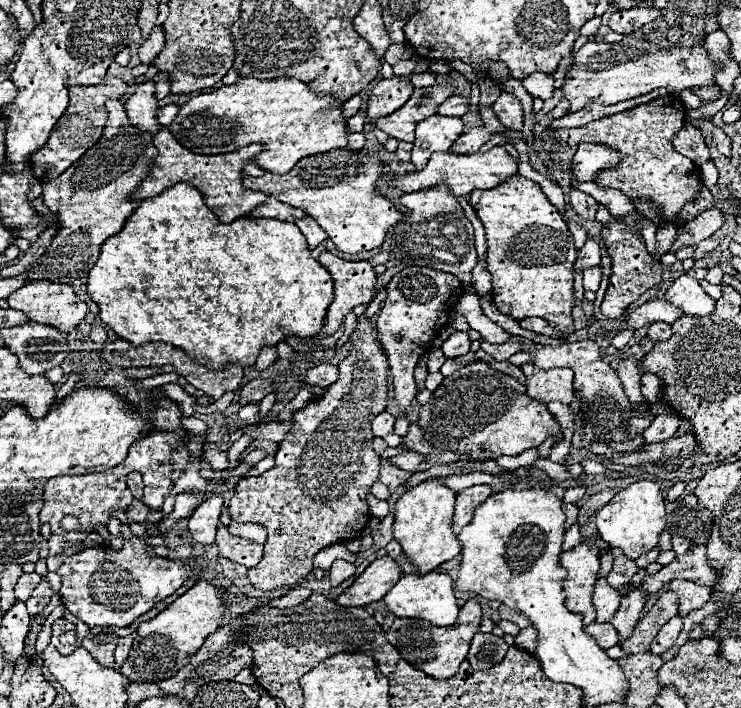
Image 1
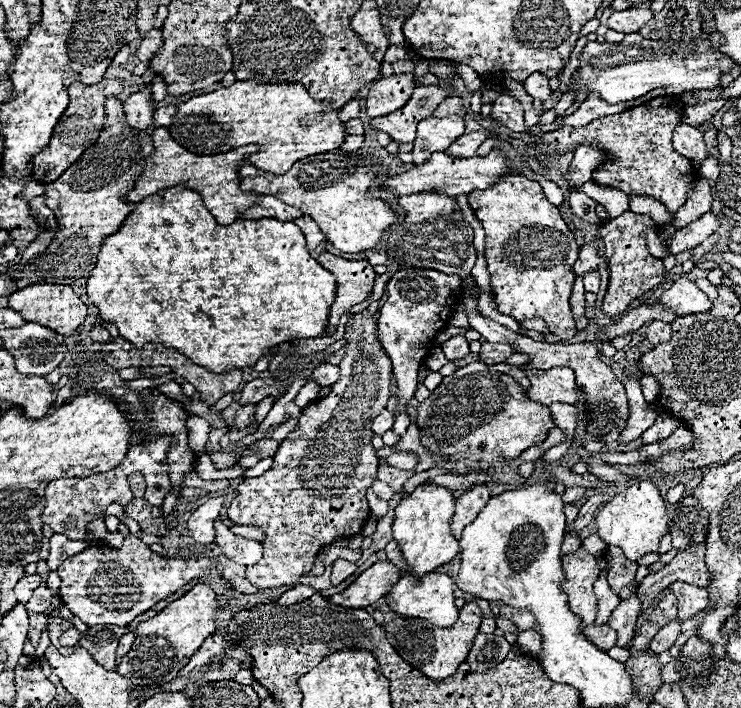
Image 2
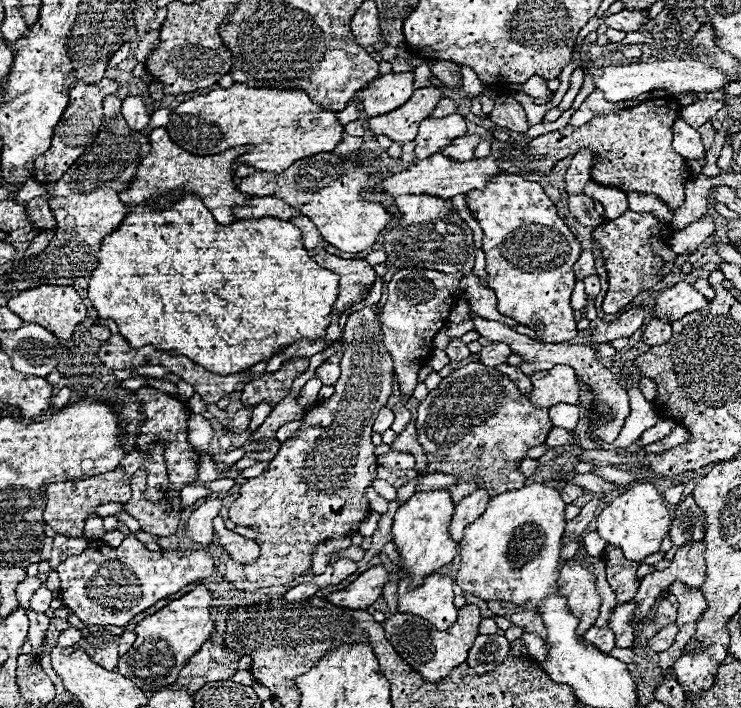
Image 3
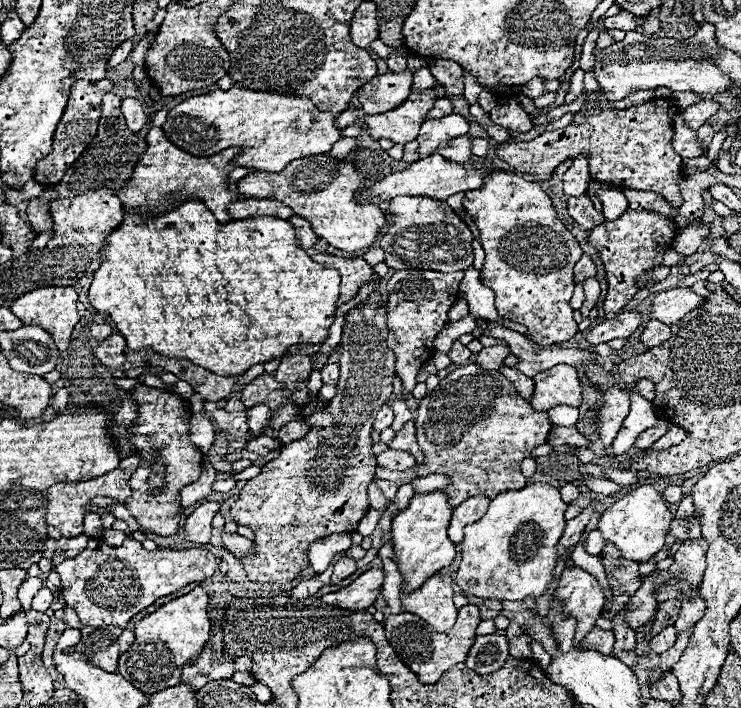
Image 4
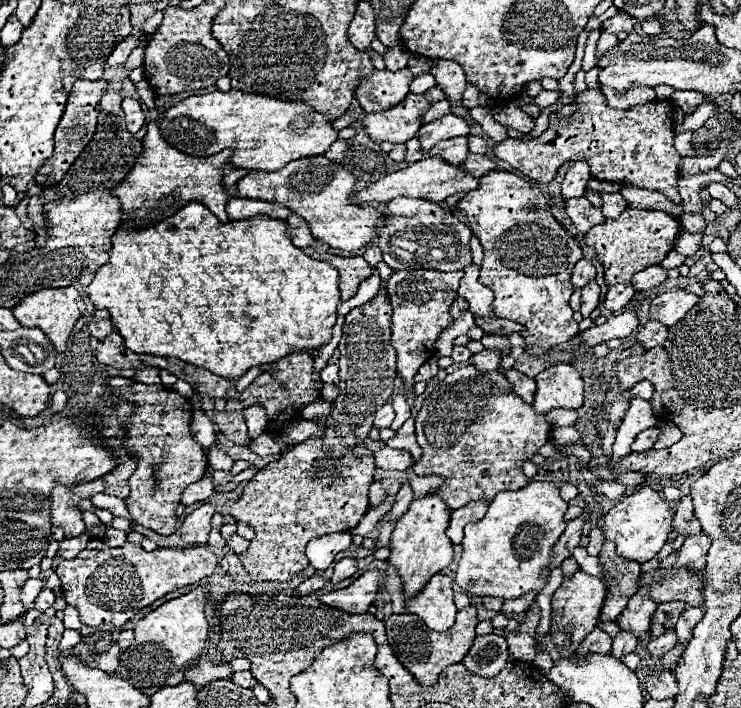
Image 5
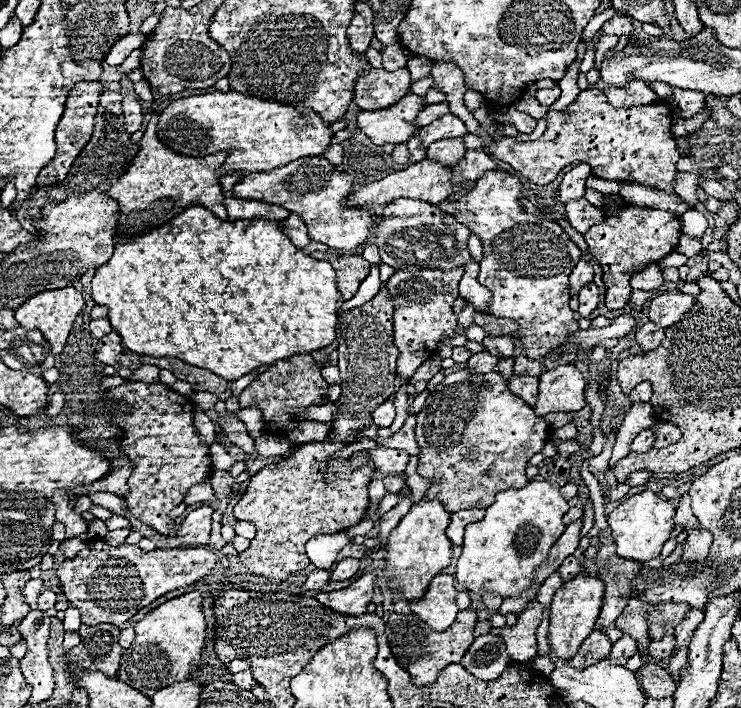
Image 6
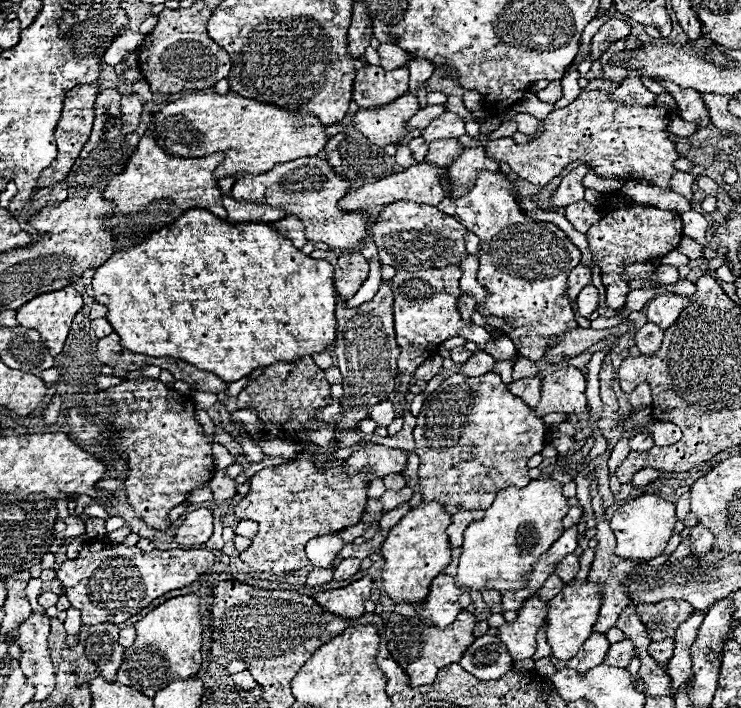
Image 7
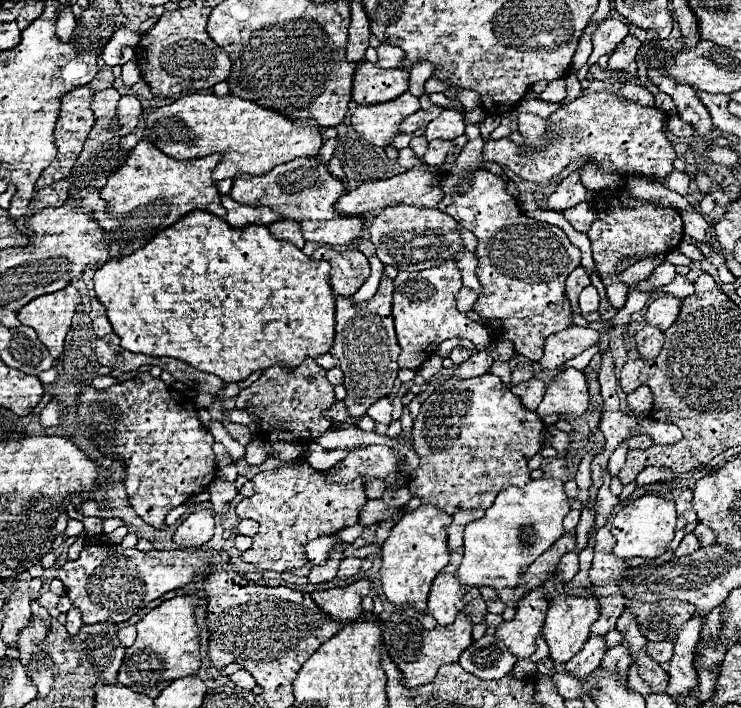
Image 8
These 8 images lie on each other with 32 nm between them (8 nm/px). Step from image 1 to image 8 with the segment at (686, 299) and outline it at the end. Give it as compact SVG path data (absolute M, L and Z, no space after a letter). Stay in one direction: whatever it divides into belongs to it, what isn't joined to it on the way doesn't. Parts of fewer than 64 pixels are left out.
M676 296L658 298L646 308L644 320L652 326L658 326L662 332L666 332L676 322L680 306L682 306L682 298L676 298Z

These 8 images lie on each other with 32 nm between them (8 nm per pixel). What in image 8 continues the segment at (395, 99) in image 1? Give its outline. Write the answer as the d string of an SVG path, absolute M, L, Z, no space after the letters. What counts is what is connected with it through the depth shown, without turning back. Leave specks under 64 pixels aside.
M362 62L354 72L352 100L360 106L388 102L404 92L408 92L408 72L404 70L384 70Z

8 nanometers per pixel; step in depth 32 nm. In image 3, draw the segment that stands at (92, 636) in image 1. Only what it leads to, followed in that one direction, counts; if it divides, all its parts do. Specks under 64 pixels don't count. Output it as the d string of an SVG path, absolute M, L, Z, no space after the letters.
M86 626L82 630L82 640L78 648L90 654L92 662L106 670L116 670L118 666L118 638L124 634L124 628L118 626Z

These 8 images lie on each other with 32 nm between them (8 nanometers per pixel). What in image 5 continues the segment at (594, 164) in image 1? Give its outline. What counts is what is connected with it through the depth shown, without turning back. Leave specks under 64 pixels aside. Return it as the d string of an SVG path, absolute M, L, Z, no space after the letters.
M582 160L574 162L574 166L566 172L564 182L562 182L562 200L584 196L588 180L590 180L590 168L588 168L588 164L582 162Z

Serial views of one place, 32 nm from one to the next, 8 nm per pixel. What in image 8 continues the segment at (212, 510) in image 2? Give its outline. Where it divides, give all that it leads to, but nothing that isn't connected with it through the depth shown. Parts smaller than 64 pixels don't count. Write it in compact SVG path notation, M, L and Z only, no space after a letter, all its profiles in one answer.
M200 510L190 514L174 532L172 540L182 548L204 546L214 534L214 518L210 510Z

